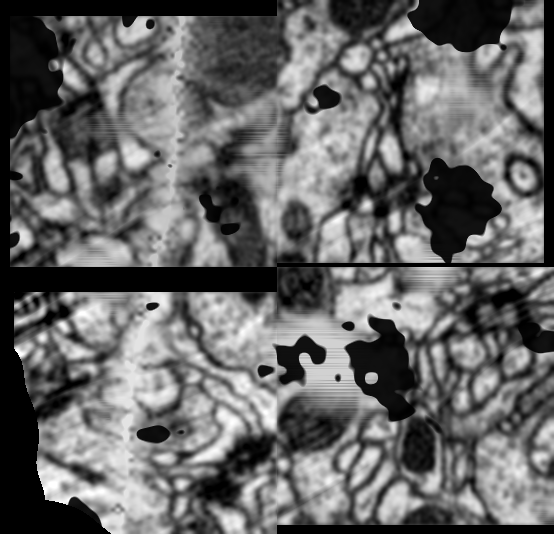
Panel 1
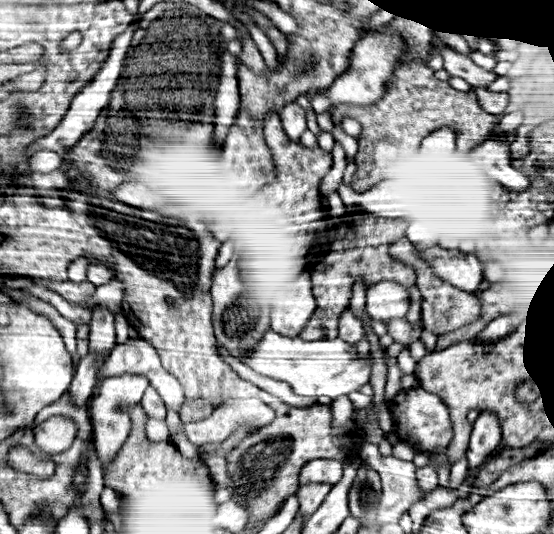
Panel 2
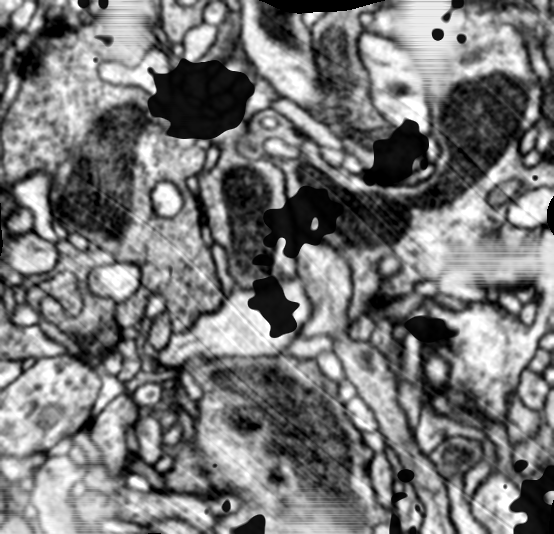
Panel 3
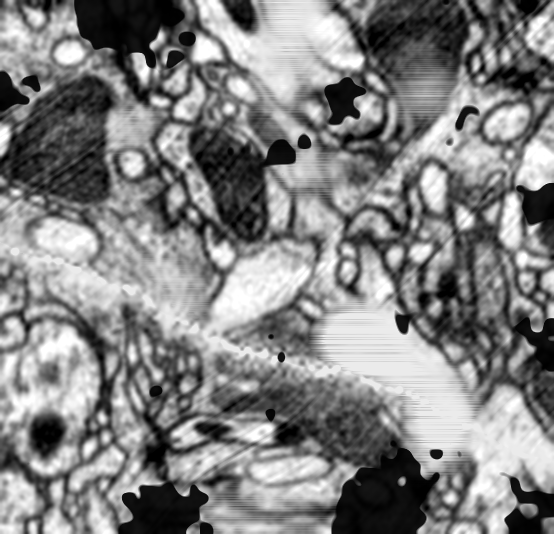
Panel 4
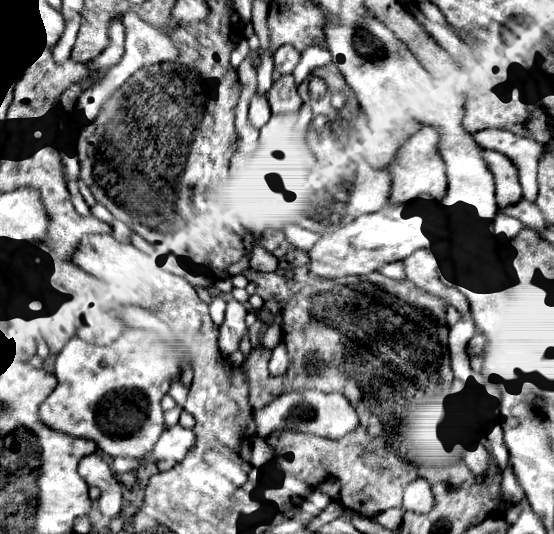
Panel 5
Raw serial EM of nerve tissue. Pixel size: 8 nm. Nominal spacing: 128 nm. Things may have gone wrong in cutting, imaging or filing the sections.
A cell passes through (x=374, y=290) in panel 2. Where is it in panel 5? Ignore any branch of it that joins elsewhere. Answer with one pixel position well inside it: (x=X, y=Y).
(x=109, y=259)

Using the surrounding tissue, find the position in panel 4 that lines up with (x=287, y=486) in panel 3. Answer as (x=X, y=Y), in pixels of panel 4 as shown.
(x=302, y=440)

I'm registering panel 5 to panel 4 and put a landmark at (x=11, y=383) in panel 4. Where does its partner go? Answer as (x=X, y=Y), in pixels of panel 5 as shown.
(x=91, y=372)

